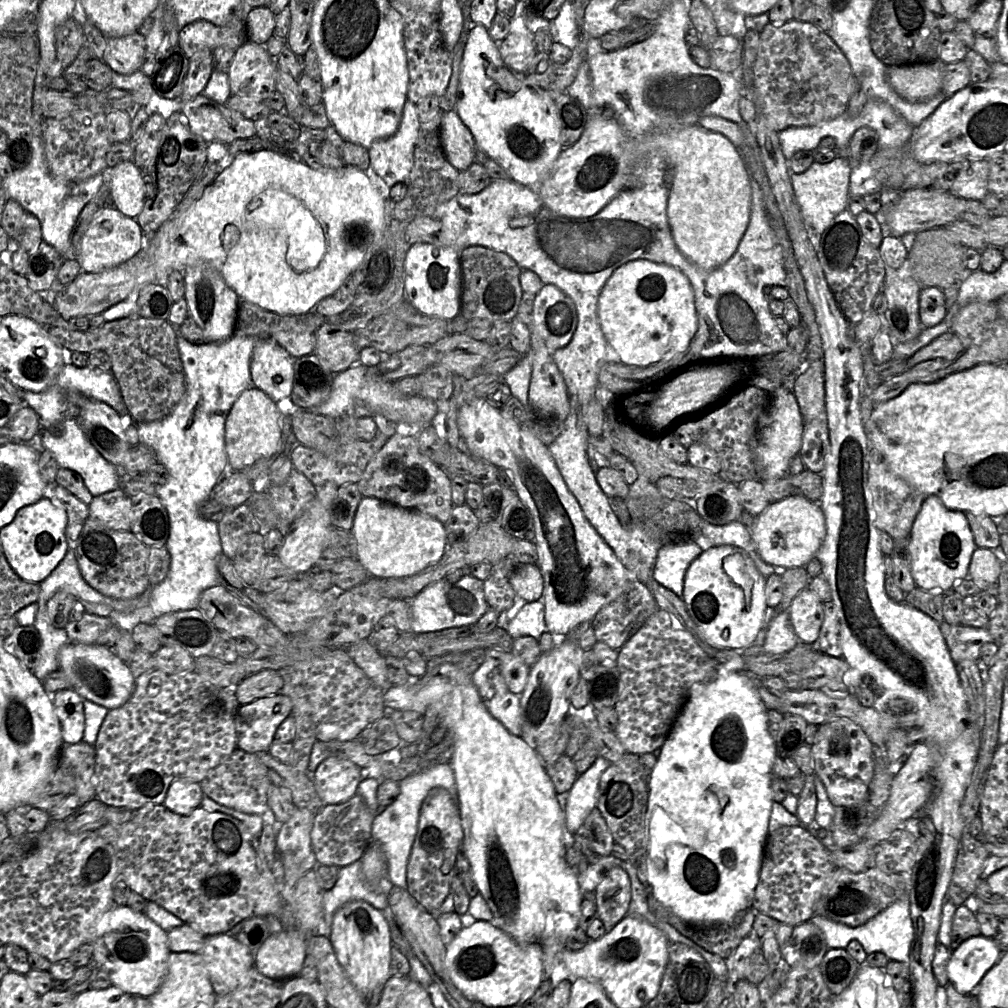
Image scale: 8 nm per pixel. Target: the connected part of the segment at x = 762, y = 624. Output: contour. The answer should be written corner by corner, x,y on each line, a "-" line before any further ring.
716,545
703,550
689,565
684,577
682,599
690,617
710,645
742,651
757,639
763,628
766,628
768,605
765,588
766,578
745,550
732,545

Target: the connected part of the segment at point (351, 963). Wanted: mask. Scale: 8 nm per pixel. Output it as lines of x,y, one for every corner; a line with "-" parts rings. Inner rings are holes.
365,901
346,903
334,915
329,939
351,981
367,996
371,1006
376,1005
385,983
393,976
390,971
392,939
382,911

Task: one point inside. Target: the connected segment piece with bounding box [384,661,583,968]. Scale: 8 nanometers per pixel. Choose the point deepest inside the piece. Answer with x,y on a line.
513,820

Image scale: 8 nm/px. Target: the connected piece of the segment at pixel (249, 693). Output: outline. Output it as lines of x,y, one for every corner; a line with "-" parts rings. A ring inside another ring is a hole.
267,669
245,678
234,687
240,705
252,703
260,698
280,694
284,680
278,670

